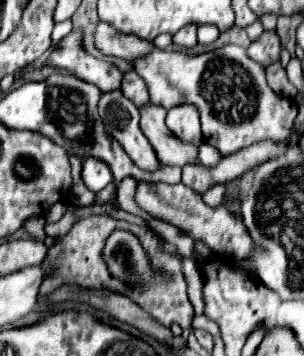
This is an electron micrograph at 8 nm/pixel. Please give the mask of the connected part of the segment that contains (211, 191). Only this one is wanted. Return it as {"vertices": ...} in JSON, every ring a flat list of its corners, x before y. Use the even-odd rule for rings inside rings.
{"vertices":[[214,184,214,186,210,186,206,192,204,192,204,196,202,196,202,200,208,204,208,206,220,206,222,204,222,194,224,194,224,190,222,190,222,186,218,184]]}

